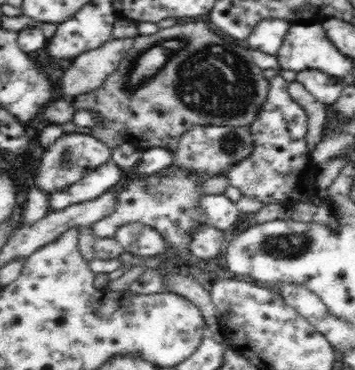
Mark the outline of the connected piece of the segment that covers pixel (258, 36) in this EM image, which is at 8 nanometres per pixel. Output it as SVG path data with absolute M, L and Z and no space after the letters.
M265 19L257 23L246 40L248 47L267 55L277 56L291 23L283 19Z

